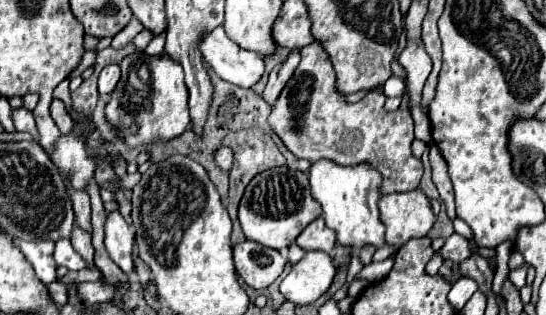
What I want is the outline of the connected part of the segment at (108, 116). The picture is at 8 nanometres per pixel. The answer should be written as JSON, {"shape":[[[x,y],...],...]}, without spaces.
{"shape":[[[145,52],[125,56],[119,66],[121,80],[105,108],[105,120],[117,132],[117,136],[123,138],[129,148],[151,142],[169,142],[181,136],[191,122],[187,108],[187,86],[183,82],[181,66],[167,54],[147,56]]]}

